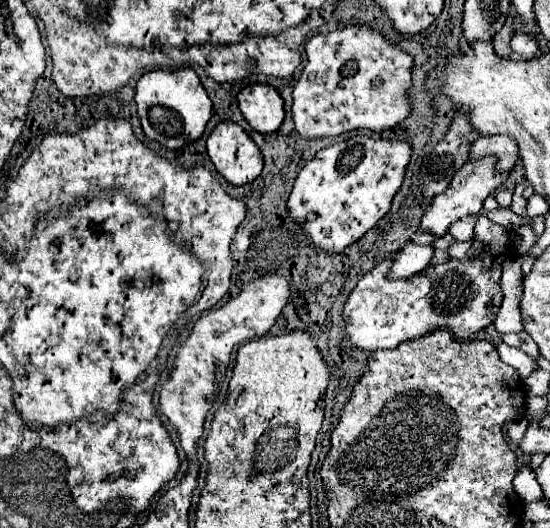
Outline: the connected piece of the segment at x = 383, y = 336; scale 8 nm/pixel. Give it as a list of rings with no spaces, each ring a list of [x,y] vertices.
[[[488,218],[476,222],[472,240],[482,244],[480,256],[468,260],[448,258],[444,264],[428,266],[410,278],[390,280],[388,272],[394,264],[394,254],[390,254],[364,274],[344,306],[350,342],[374,352],[378,348],[396,348],[406,340],[422,338],[436,328],[448,328],[456,340],[466,340],[492,324],[502,306],[502,264],[516,256],[516,246],[512,244],[512,232]]]

